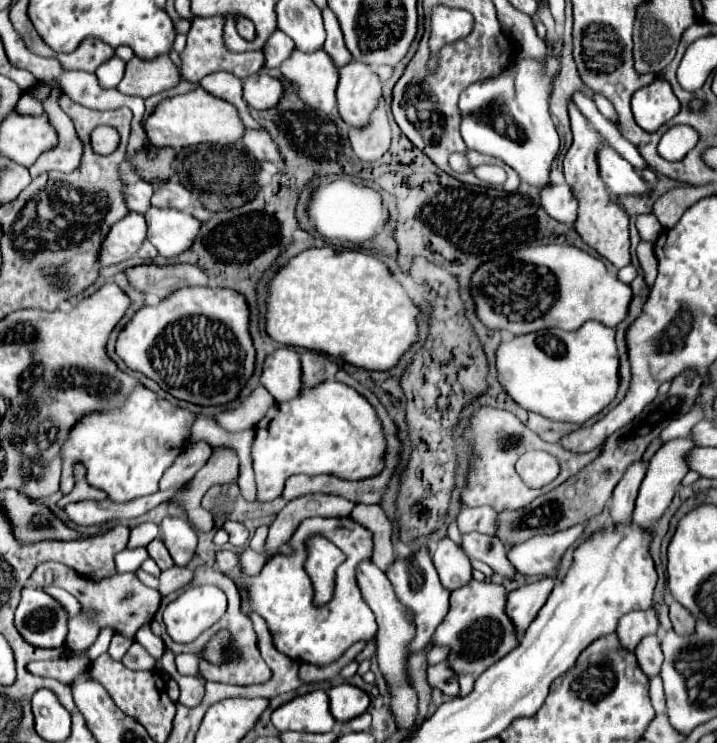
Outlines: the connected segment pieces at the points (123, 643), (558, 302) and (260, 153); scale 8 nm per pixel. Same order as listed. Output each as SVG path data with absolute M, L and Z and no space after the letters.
M114 635L112 637L112 643L110 643L110 649L108 649L108 655L114 659L114 661L120 661L122 655L128 651L130 643L134 639L126 639L126 637L120 637L120 635Z
M538 245L522 247L510 255L500 255L482 263L470 279L470 297L476 305L476 317L488 329L506 329L514 335L558 327L564 331L576 331L586 321L600 321L606 327L616 327L626 315L632 299L632 289L610 275L604 263L586 251L572 245Z
M246 129L240 141L250 155L256 155L256 159L266 159L272 163L284 161L278 149L274 147L272 139L260 129Z

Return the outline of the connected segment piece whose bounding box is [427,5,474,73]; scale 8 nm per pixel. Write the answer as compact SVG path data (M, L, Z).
M437 5L430 15L430 59L428 70L432 73L438 66L437 53L442 46L464 39L470 35L474 25L474 18L468 11L458 8L447 8Z

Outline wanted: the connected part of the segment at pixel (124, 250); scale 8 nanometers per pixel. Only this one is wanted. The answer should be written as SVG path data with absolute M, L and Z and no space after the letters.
M128 213L110 227L98 251L98 263L104 267L128 259L140 249L144 239L146 239L146 221L138 213Z

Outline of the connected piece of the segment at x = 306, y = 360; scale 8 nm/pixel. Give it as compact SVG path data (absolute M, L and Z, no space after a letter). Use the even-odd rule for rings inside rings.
M304 351L300 355L300 365L302 365L302 383L306 387L314 387L326 379L334 379L338 365L330 361L324 353L314 353L314 351Z

